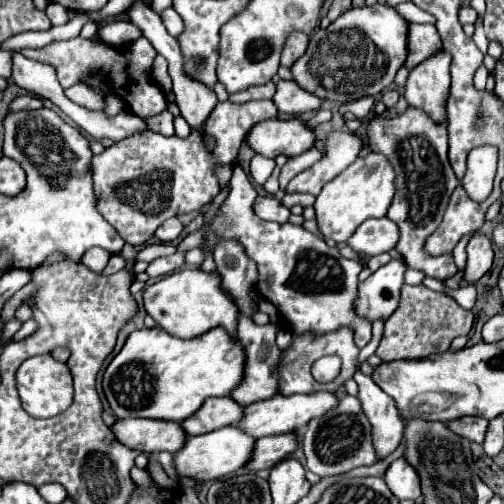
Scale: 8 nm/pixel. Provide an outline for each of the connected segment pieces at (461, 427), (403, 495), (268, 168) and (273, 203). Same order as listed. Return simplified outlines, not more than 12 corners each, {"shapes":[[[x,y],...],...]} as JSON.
{"shapes":[[[460,417],[448,427],[460,437],[482,443],[488,421]],[[396,459],[384,475],[390,491],[416,501],[420,481],[406,459]],[[254,155],[250,175],[258,185],[264,185],[276,163],[264,155]],[[274,195],[256,197],[254,213],[260,219],[286,223],[288,207]]]}

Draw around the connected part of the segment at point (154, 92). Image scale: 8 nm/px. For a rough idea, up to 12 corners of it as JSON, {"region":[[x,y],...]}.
{"region":[[82,37],[22,49],[50,63],[64,89],[104,73],[124,105],[146,119],[166,109],[150,79],[146,37],[128,49]]}

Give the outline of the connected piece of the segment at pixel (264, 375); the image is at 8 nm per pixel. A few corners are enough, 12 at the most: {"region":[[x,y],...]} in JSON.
{"region":[[238,313],[246,377],[232,397],[240,405],[278,393],[282,349],[278,325]]}

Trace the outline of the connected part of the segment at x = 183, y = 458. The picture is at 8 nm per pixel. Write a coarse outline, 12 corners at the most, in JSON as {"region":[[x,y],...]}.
{"region":[[240,427],[188,437],[180,475],[210,481],[244,467],[256,439]]}

